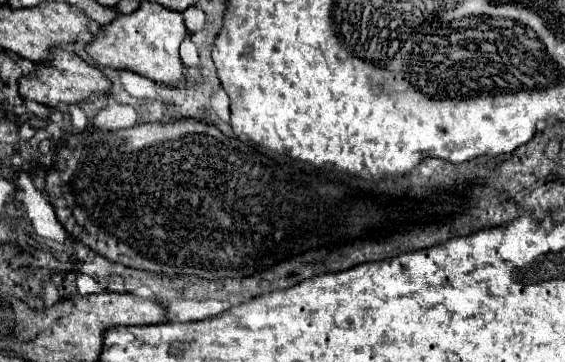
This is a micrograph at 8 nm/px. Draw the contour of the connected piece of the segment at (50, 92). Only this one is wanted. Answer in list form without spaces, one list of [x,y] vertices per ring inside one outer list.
[[[62,48],[62,50],[54,50],[54,58],[50,60],[50,66],[38,66],[38,70],[32,76],[20,78],[20,96],[56,108],[60,104],[80,104],[90,98],[104,96],[110,92],[110,86],[112,82],[98,68],[84,62],[68,48]]]

